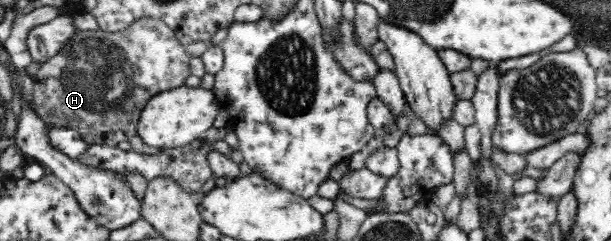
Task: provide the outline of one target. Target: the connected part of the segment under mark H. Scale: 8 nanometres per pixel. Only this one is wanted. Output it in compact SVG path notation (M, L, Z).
M137 18L127 28L112 33L101 29L79 30L61 46L57 55L41 64L41 68L32 76L33 108L49 128L70 128L79 131L89 145L117 147L121 140L129 140L136 135L140 112L153 95L185 84L185 79L190 76L191 58L173 30L158 18Z

